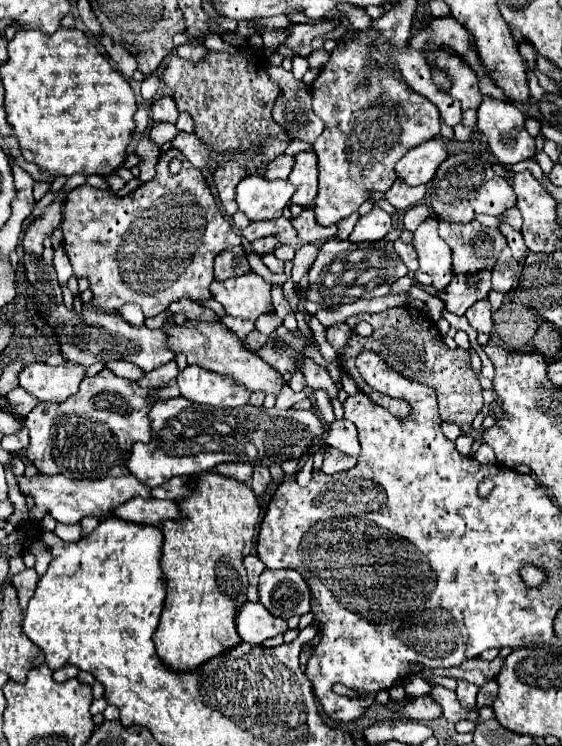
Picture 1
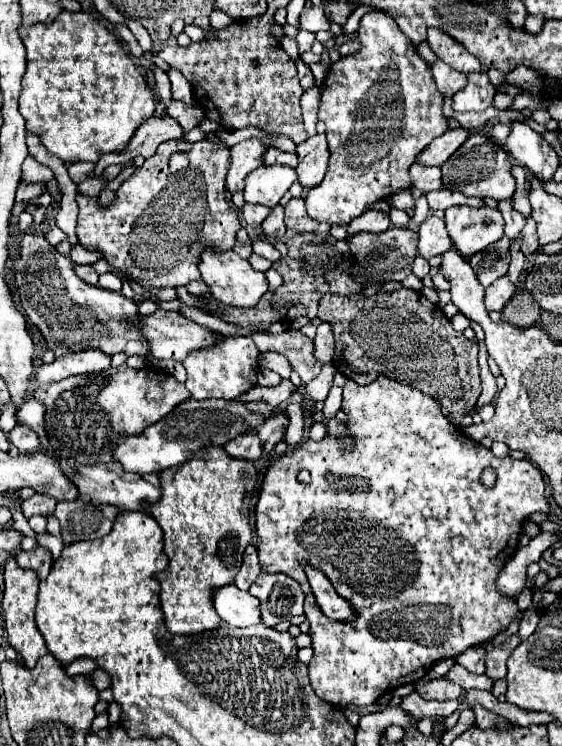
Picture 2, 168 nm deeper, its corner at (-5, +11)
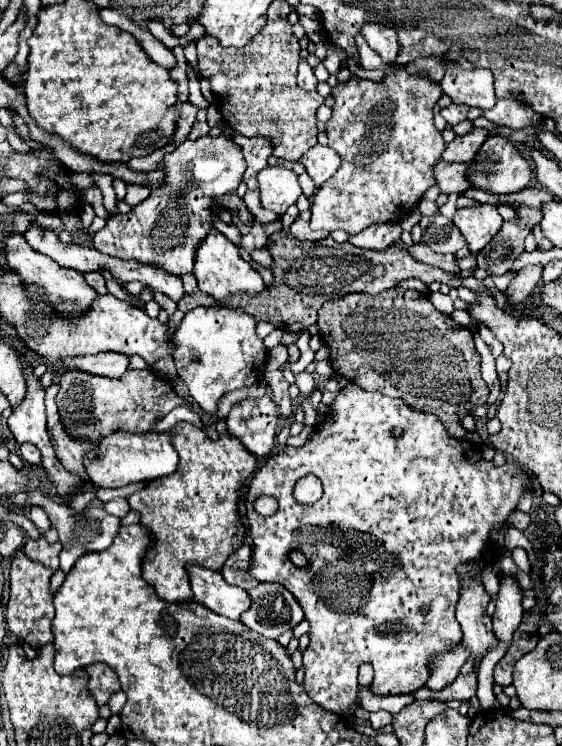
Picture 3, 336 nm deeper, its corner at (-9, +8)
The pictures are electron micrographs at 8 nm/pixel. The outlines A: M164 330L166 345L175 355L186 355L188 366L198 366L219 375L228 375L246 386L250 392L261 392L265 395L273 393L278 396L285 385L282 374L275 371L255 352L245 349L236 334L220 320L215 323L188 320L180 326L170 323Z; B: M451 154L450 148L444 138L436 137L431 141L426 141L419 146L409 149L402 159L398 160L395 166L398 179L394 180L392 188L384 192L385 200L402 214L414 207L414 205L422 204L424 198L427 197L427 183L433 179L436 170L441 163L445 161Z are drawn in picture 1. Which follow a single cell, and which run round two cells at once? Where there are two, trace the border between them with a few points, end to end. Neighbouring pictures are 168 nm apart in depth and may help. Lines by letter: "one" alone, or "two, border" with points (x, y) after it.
A: one
B: two, border (398, 178), (401, 178), (408, 184), (426, 184)

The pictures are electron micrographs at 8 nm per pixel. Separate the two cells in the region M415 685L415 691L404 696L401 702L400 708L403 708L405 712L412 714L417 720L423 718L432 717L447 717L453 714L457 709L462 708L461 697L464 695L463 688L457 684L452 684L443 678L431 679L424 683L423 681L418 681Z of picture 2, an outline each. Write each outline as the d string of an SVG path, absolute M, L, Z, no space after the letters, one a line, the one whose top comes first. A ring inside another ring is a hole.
M443 678L431 679L424 683L418 681L415 685L415 691L420 694L424 700L428 701L453 701L461 700L464 695L463 688L457 684L452 684Z
M417 691L404 696L400 708L405 712L412 714L417 720L432 717L447 717L453 714L457 709L462 708L461 700L453 701L428 701L418 694Z

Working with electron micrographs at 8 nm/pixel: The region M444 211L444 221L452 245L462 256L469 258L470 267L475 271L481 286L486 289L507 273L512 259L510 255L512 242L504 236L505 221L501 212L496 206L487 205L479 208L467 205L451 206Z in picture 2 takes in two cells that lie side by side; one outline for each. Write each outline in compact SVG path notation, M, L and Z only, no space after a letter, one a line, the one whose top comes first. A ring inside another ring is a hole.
M467 205L451 206L445 211L444 221L446 223L447 233L452 240L456 250L459 250L462 256L474 256L476 252L489 250L489 247L504 236L505 221L501 212L496 206L490 207L471 207Z
M503 236L503 239L491 245L489 250L476 252L474 256L468 257L470 267L484 289L507 273L512 259L510 245L512 242L509 238Z

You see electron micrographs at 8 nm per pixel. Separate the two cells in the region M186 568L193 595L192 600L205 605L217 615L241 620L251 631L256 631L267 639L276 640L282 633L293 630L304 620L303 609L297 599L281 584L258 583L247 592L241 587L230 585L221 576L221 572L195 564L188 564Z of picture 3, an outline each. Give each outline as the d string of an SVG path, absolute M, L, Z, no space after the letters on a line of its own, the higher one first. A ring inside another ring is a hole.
M186 565L192 600L208 607L213 613L232 620L241 620L241 614L251 605L248 592L230 585L221 572L201 565Z
M258 583L248 595L251 605L241 614L241 622L267 639L276 640L304 620L297 599L281 584Z

